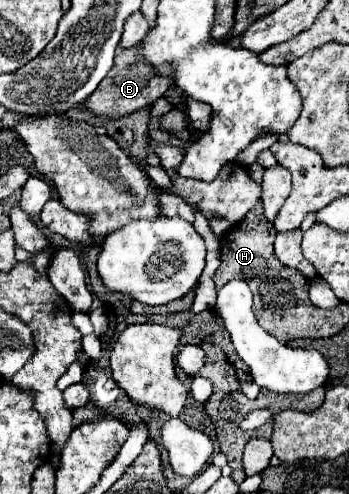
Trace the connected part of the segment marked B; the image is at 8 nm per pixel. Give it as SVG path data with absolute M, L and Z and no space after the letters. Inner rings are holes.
M118 46L110 76L106 76L106 80L102 80L102 84L98 84L98 88L84 102L84 106L96 116L108 116L108 118L126 116L130 112L138 112L146 106L152 106L158 98L164 96L164 92L168 90L170 84L172 84L170 78L158 76L146 62L138 60L138 52L124 50L122 46Z

